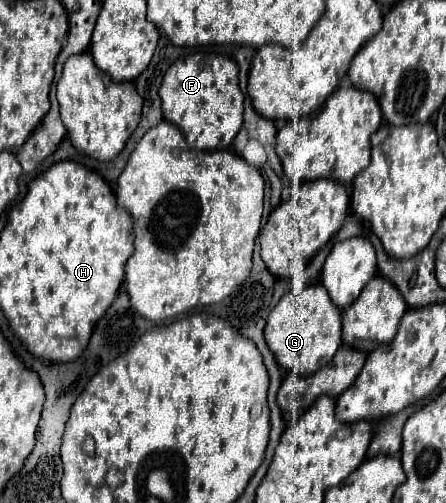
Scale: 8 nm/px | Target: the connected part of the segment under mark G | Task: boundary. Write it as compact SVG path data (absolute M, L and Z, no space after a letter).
M321 283L307 285L301 291L291 289L269 313L265 341L281 368L297 375L311 375L327 365L341 345L341 309L327 297Z

